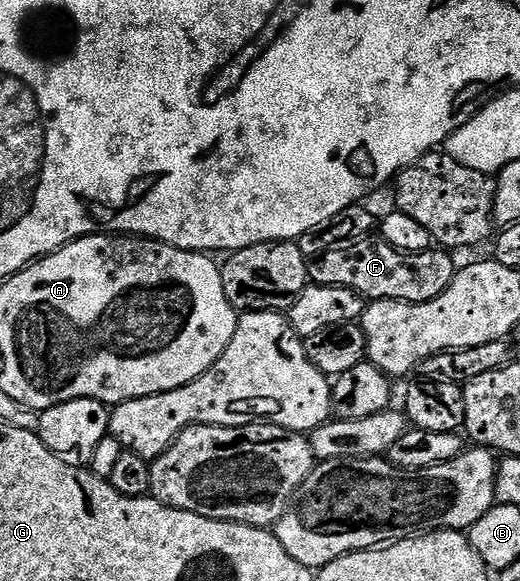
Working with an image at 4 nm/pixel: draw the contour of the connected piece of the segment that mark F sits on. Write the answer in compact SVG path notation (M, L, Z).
M382 237L354 240L342 247L334 247L307 260L307 278L321 285L341 285L362 295L364 300L400 299L402 303L433 301L453 281L457 263L443 249L421 253L405 253L393 249Z

